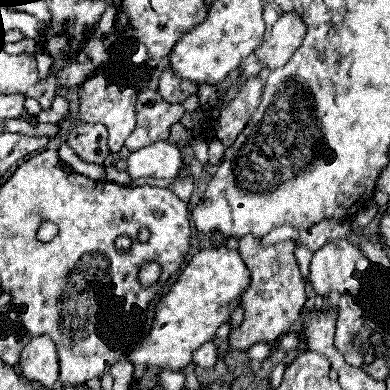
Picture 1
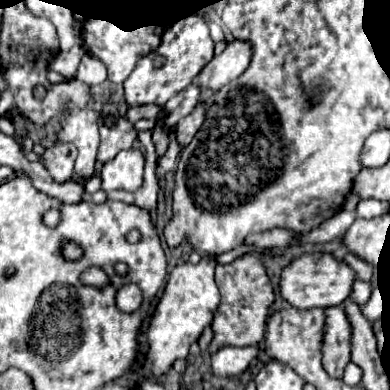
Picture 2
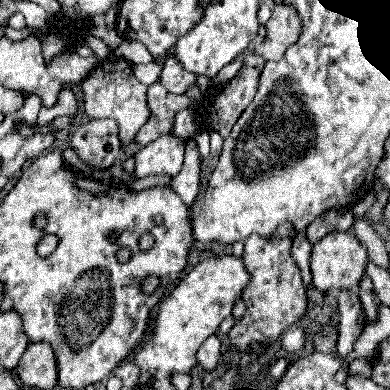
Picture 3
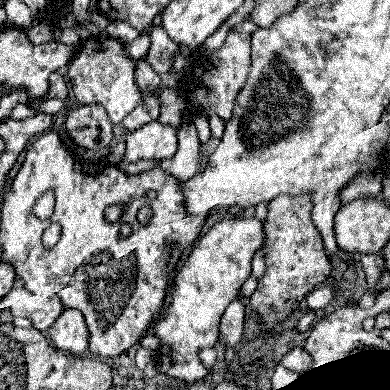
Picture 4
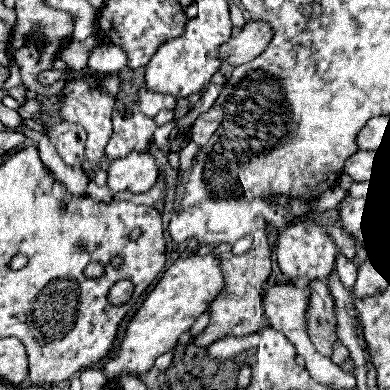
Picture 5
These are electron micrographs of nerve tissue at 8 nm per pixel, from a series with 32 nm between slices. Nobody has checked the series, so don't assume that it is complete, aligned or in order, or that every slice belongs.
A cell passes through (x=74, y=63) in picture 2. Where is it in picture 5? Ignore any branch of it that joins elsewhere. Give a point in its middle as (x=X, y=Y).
(x=76, y=57)

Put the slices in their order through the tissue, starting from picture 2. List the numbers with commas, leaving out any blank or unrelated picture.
2, 5, 1, 3, 4

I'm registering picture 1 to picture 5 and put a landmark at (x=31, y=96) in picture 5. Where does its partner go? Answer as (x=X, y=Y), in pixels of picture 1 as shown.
(x=56, y=96)

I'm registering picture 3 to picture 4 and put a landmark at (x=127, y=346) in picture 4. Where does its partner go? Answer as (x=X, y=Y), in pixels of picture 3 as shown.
(x=98, y=377)

